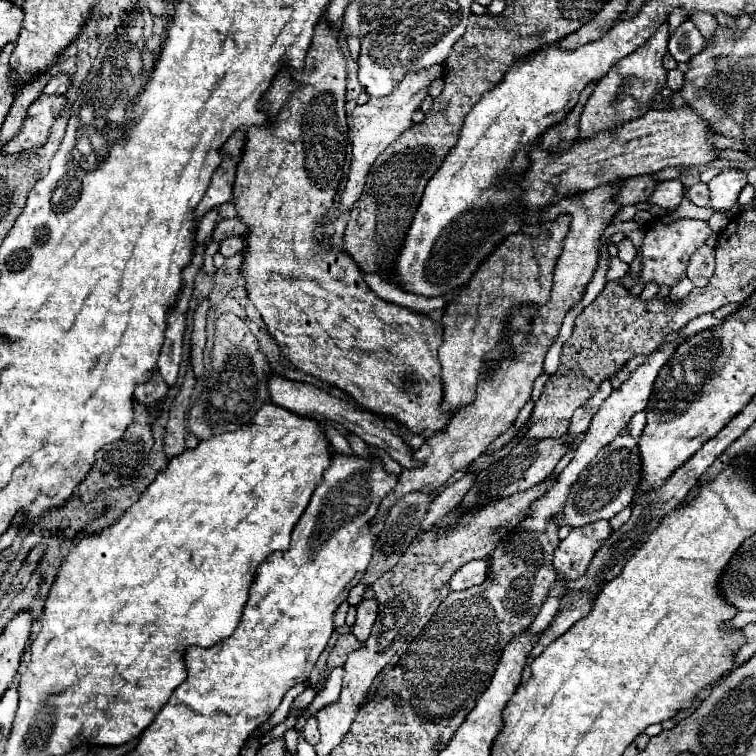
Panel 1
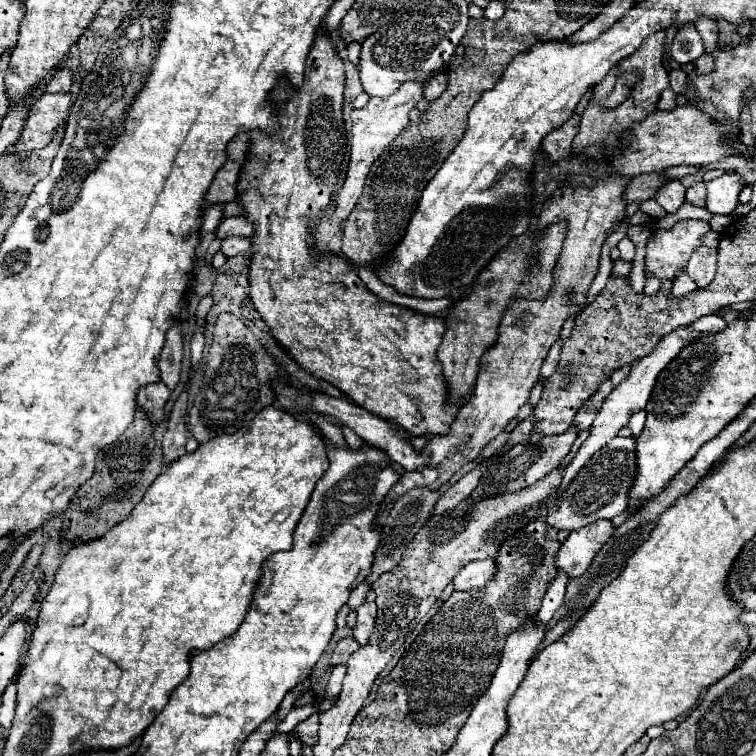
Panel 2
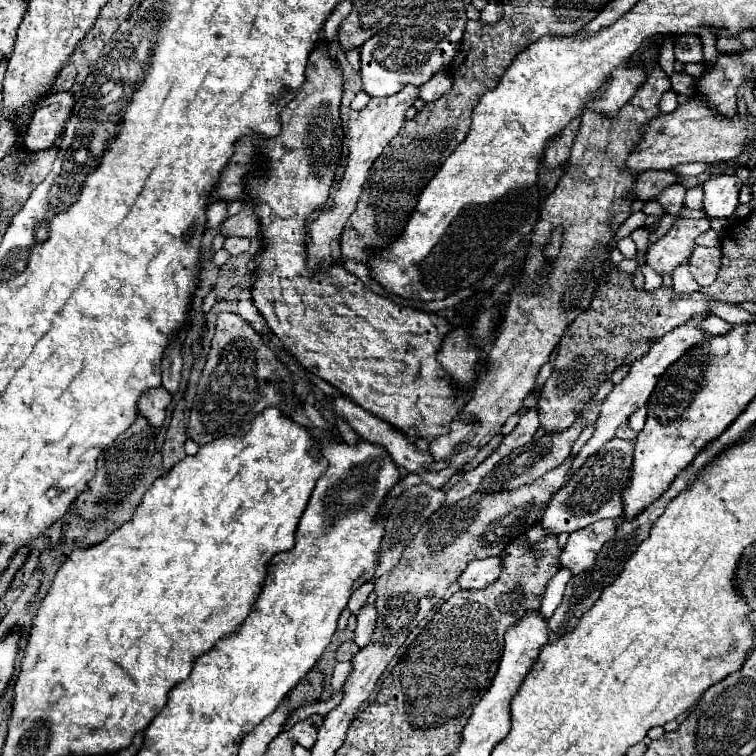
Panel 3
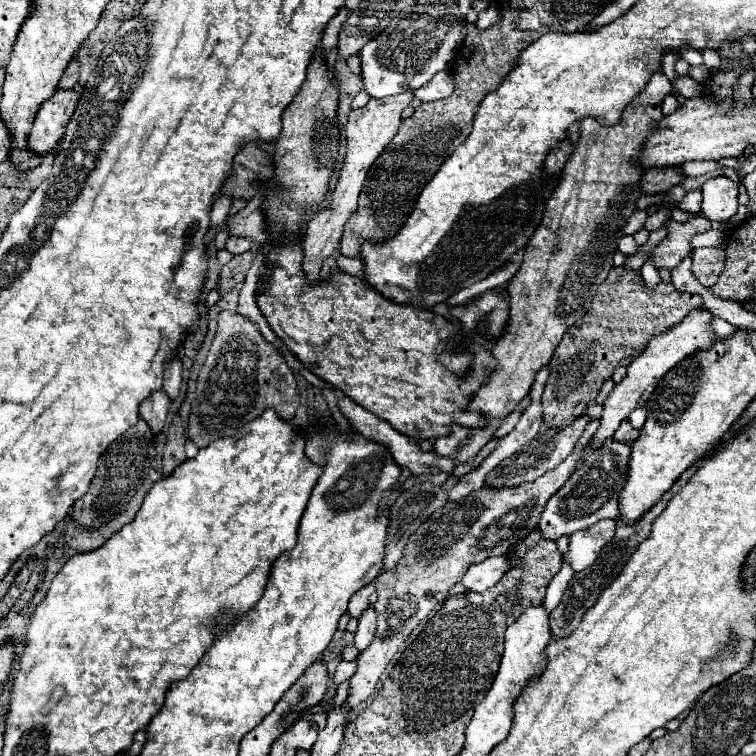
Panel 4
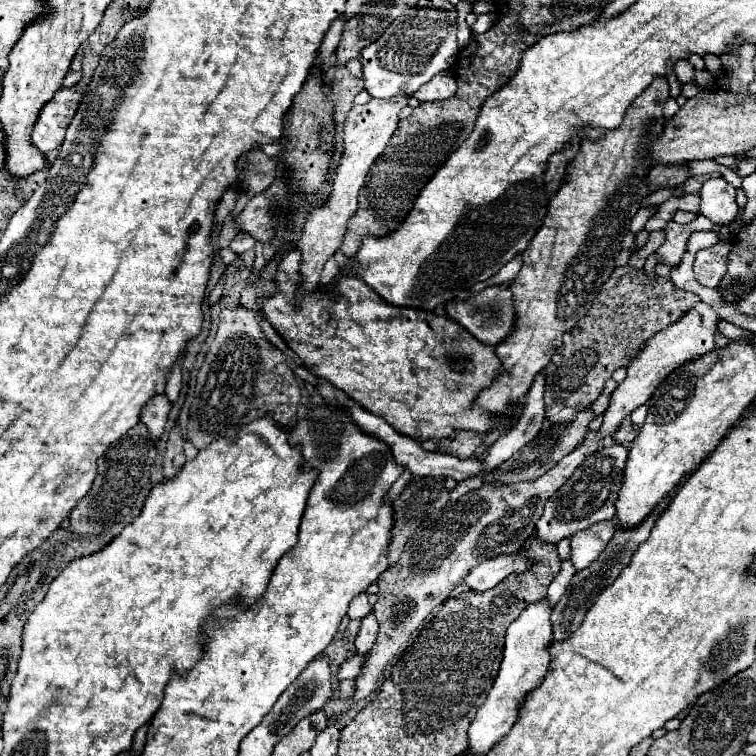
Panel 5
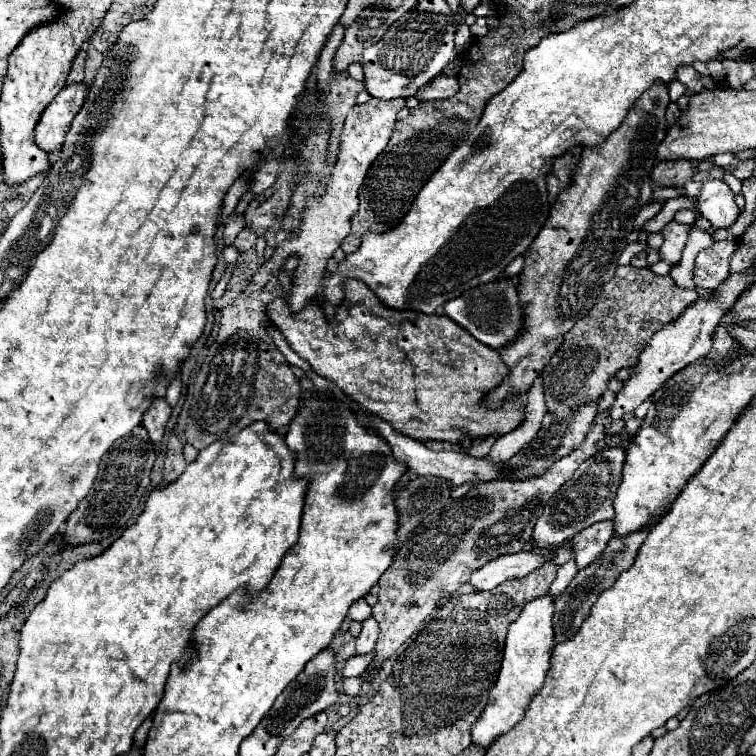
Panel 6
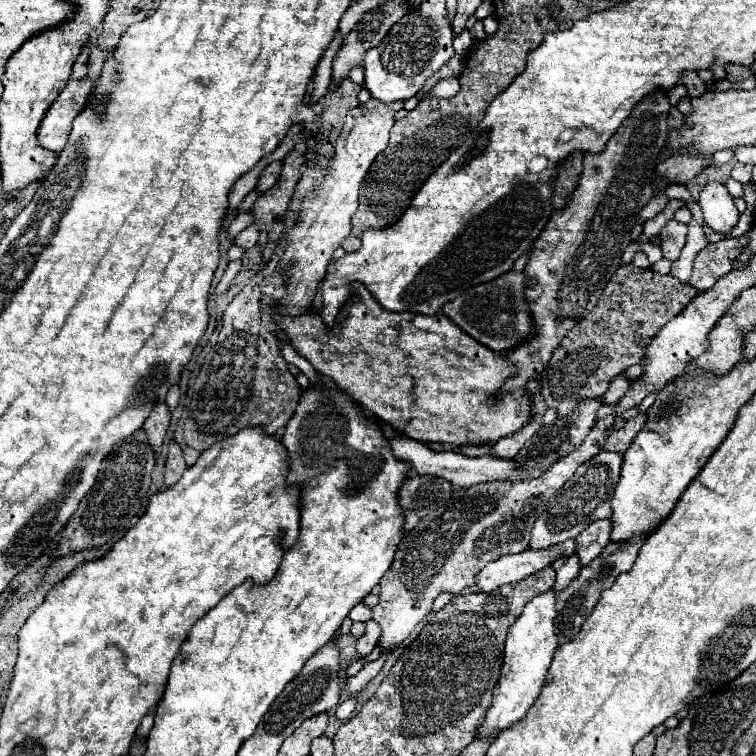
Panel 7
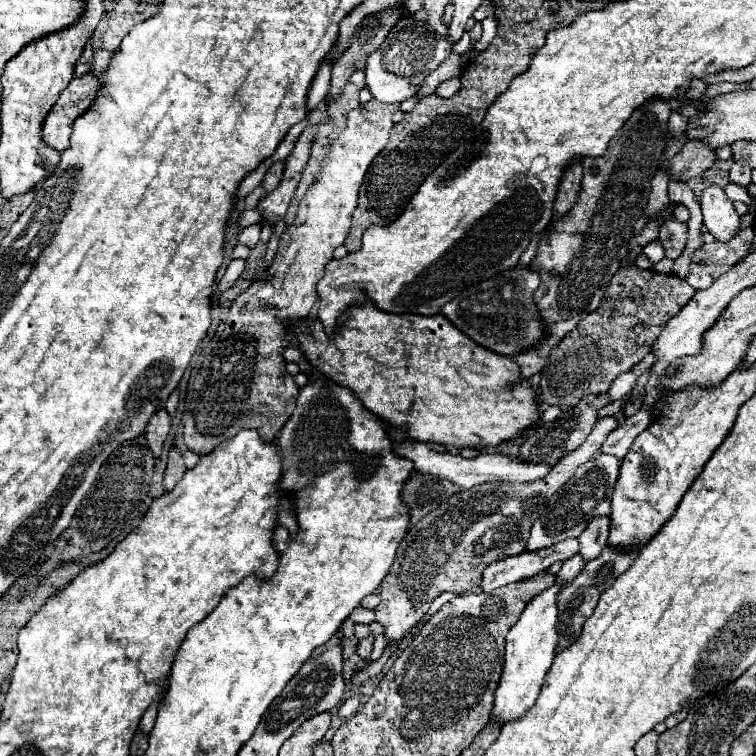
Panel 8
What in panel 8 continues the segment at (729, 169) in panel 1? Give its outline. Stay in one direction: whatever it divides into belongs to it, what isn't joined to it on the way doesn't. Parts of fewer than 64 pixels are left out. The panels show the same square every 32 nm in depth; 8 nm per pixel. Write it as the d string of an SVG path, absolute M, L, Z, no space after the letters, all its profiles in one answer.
M710 184L700 196L700 206L704 214L704 226L718 238L718 242L726 242L736 234L740 216L722 186Z

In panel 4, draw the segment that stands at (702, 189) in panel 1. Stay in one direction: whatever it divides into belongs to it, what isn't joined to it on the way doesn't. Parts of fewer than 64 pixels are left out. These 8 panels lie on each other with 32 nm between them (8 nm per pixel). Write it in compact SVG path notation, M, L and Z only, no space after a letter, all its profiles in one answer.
M690 190L684 200L680 202L680 208L686 212L700 212L702 208L702 190Z

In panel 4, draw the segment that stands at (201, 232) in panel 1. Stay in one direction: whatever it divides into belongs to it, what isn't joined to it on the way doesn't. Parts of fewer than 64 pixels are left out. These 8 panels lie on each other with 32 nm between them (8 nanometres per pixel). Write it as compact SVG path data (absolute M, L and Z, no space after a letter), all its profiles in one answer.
M218 196L212 204L212 210L210 210L210 226L212 228L220 228L226 218L228 218L228 210L230 210L230 204L232 200L228 196Z

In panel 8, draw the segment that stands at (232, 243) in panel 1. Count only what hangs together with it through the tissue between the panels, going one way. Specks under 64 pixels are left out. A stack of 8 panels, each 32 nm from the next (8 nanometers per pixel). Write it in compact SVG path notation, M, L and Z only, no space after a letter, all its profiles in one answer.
M252 224L252 226L246 226L240 234L238 234L238 244L244 244L244 246L256 246L258 244L258 236L260 236L260 224Z

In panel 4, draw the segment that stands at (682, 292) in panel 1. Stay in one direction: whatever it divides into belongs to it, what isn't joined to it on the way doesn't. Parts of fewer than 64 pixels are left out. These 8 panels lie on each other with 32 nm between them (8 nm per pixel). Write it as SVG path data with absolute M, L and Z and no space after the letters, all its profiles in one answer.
M692 254L686 260L682 260L682 264L678 264L678 268L674 268L674 272L672 272L672 284L674 284L674 288L678 292L694 292L694 294L700 294L700 296L704 296L704 300L712 298L714 294L708 288L704 288L704 286L700 286L696 282L696 278L694 278L694 274L690 270L690 266L692 266L690 260L692 260Z

